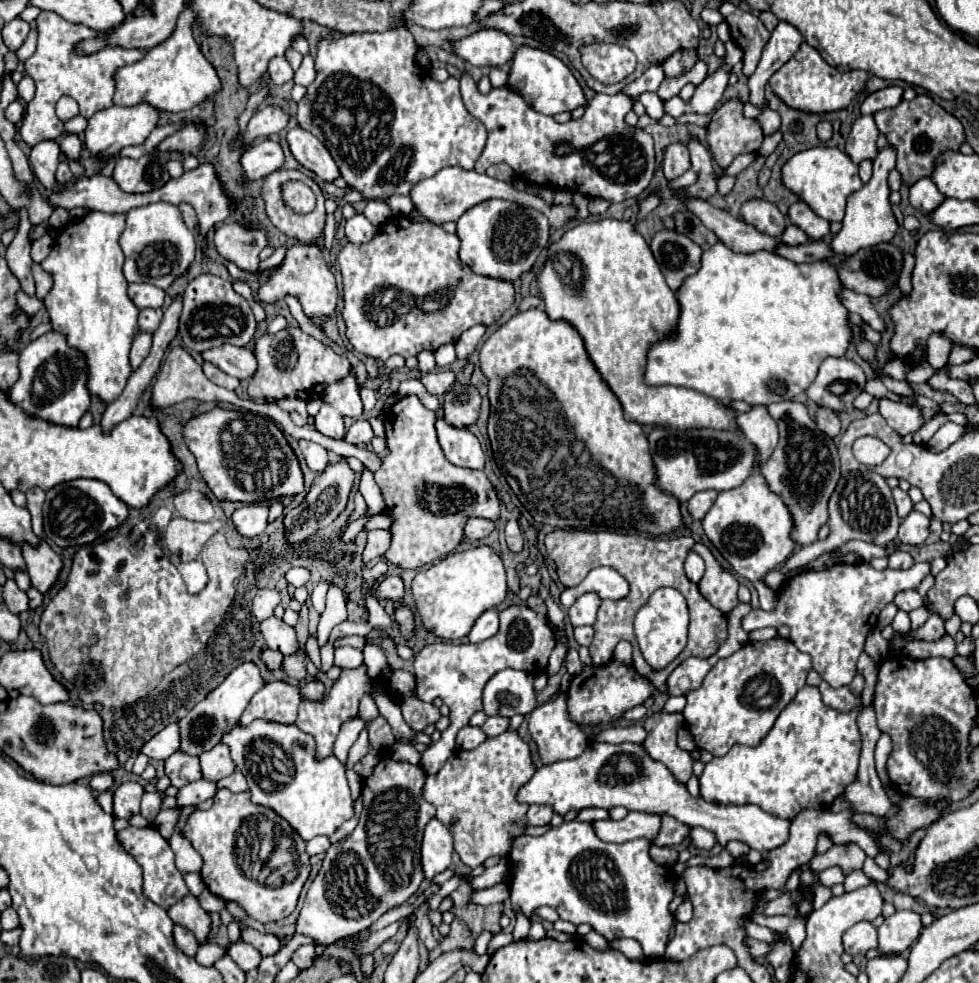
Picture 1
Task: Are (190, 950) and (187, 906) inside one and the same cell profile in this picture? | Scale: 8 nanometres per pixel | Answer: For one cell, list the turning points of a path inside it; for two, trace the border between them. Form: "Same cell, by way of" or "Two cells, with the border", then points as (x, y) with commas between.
Two cells, with the border (175, 925), (181, 925), (182, 927), (186, 927), (186, 929), (192, 931), (192, 933), (196, 936), (196, 939), (198, 940), (199, 944)

